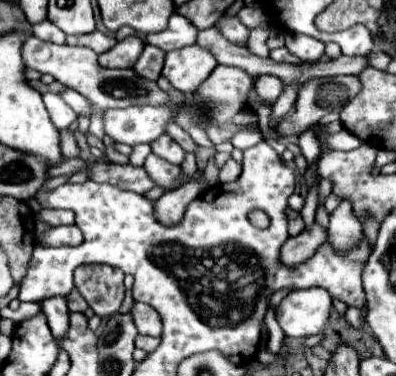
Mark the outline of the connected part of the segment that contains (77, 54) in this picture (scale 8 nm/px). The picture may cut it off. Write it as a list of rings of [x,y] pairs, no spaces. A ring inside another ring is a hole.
[[[29,36],[23,42],[21,48],[21,56],[27,68],[39,70],[41,74],[51,74],[57,82],[77,90],[79,94],[83,94],[89,104],[91,104],[91,126],[89,132],[95,134],[97,138],[103,138],[103,114],[105,110],[111,108],[127,108],[127,106],[159,106],[159,104],[169,104],[169,96],[157,86],[157,82],[139,78],[137,74],[133,74],[133,70],[107,70],[101,68],[97,62],[97,54],[89,48],[81,48],[81,46],[57,46],[51,42],[43,42],[35,36]]]

